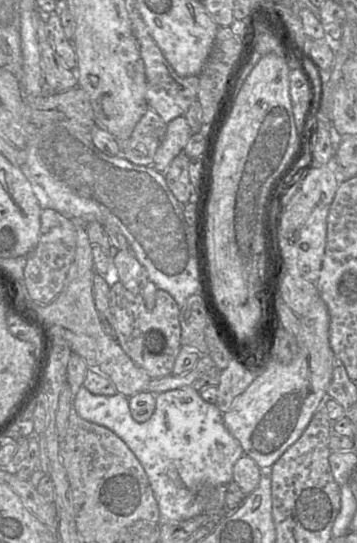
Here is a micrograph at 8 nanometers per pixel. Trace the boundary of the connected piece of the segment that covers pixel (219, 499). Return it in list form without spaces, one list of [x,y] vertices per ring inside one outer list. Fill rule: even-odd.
[[[84,386],[77,391],[72,407],[84,420],[103,426],[115,433],[135,454],[143,466],[158,503],[158,523],[178,522],[200,514],[222,518],[226,514],[226,485],[233,481],[233,466],[244,455],[239,441],[223,423],[223,412],[205,401],[198,390],[191,387],[158,393],[155,410],[145,422],[136,421],[130,412],[129,397],[117,393],[112,396],[94,395]]]

